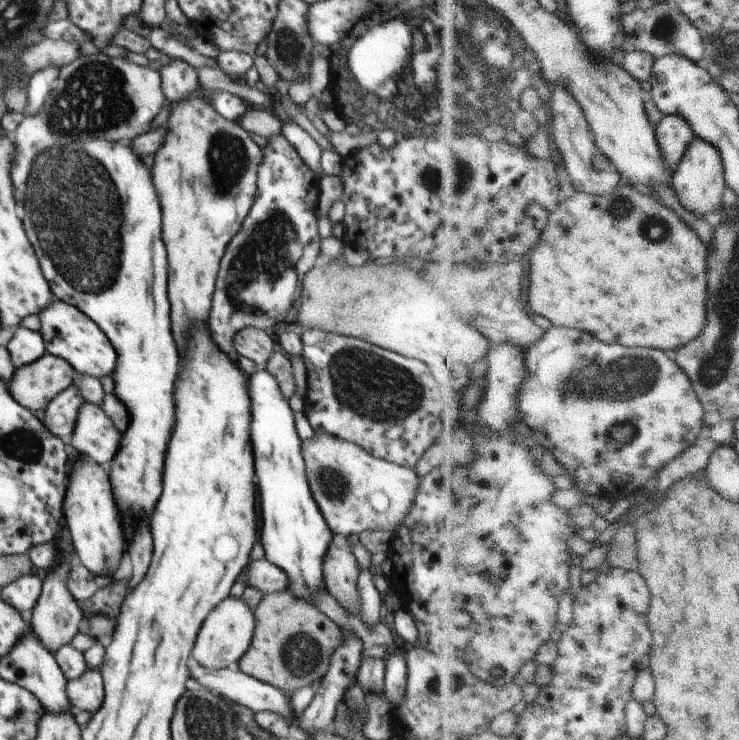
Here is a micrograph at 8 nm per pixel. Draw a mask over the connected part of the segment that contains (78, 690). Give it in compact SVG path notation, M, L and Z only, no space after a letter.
M87 669L79 678L67 682L66 693L75 711L94 714L102 707L105 698L102 680L101 672Z

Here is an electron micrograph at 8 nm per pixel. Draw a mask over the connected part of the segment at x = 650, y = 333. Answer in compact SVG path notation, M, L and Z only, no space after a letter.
M621 184L619 188L616 188L616 191L603 196L577 191L574 196L568 199L564 198L561 206L551 217L541 242L527 259L531 264L532 271L529 309L533 314L536 313L548 318L555 327L573 327L587 331L609 344L622 344L626 347L649 347L666 352L676 351L694 343L696 338L704 333L704 328L709 326L710 256L709 246L702 242L697 232L692 230L674 210L666 208L653 195L646 196L646 194L638 192L631 184L624 186Z

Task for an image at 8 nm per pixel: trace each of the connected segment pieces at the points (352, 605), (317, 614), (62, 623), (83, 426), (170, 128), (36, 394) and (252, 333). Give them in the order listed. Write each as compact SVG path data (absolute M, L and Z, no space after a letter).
M333 535L323 559L323 584L342 609L359 616L361 599L357 592L357 579L361 568L350 546L346 537Z
M290 590L263 594L262 601L256 606L253 614L256 618L255 632L248 651L240 658L241 672L289 694L307 685L313 685L325 676L331 655L343 640L340 627L326 614L306 599L296 597Z
M68 532L58 533L55 536L55 546L57 547L56 563L43 580L41 594L34 606L30 625L33 634L39 639L41 644L52 654L62 646L71 643L79 632L79 625L83 620L83 611L79 604L69 594L67 588L68 574L71 572L71 559L73 558L73 546L68 537Z
M86 403L79 409L70 444L98 464L110 462L120 448L122 432L101 407Z
M201 90L200 93L194 94L186 101L178 103L170 103L172 111L168 120L168 126L164 129L164 144L162 148L155 153L156 162L151 168L151 174L154 176L154 184L156 184L156 190L158 190L158 196L160 196L160 202L162 202L162 240L166 244L166 250L168 250L168 298L170 298L170 328L172 328L172 336L174 336L174 342L176 342L176 348L178 352L186 352L186 342L190 338L190 328L200 324L200 322L206 322L208 318L208 312L210 312L210 300L212 300L212 292L214 292L214 278L218 274L218 264L224 256L229 243L232 238L236 237L236 234L242 229L244 220L249 216L250 210L254 205L257 198L257 181L258 170L263 160L263 148L259 147L252 136L242 127L241 122L228 121L224 119L220 114L217 114L208 102L208 99Z
M45 353L39 360L15 371L14 377L8 385L9 394L22 407L32 412L45 410L58 394L76 382L76 375L76 371L66 360Z
M256 327L242 328L234 337L234 349L238 350L240 356L244 356L256 363L259 368L265 365L273 354L274 336L264 330L257 330Z

